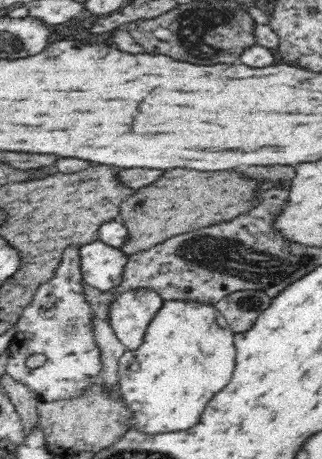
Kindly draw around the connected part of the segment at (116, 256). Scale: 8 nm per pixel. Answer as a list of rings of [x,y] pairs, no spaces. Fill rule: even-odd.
[[[96,241],[80,247],[79,254],[85,286],[102,292],[120,288],[129,258],[121,248]]]

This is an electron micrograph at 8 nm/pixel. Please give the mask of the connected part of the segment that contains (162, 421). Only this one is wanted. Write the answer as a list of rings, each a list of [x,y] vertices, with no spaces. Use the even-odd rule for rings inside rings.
[[[164,301],[164,306],[148,325],[142,344],[136,350],[126,350],[119,360],[118,394],[128,409],[128,429],[144,434],[166,434],[196,426],[210,398],[220,392],[234,374],[234,340],[235,332],[215,307],[196,304],[195,301]],[[134,364],[138,364],[136,370],[132,368]]]

